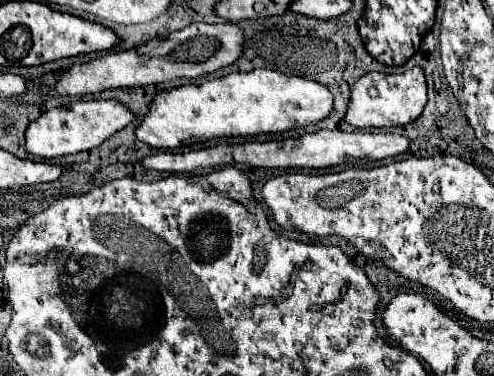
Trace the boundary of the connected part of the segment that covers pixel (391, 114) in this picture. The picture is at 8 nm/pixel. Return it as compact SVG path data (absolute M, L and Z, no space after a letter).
M420 67L408 69L400 75L382 75L382 73L366 73L350 87L350 103L344 115L344 121L352 127L392 127L406 125L420 117L426 105L426 79Z

